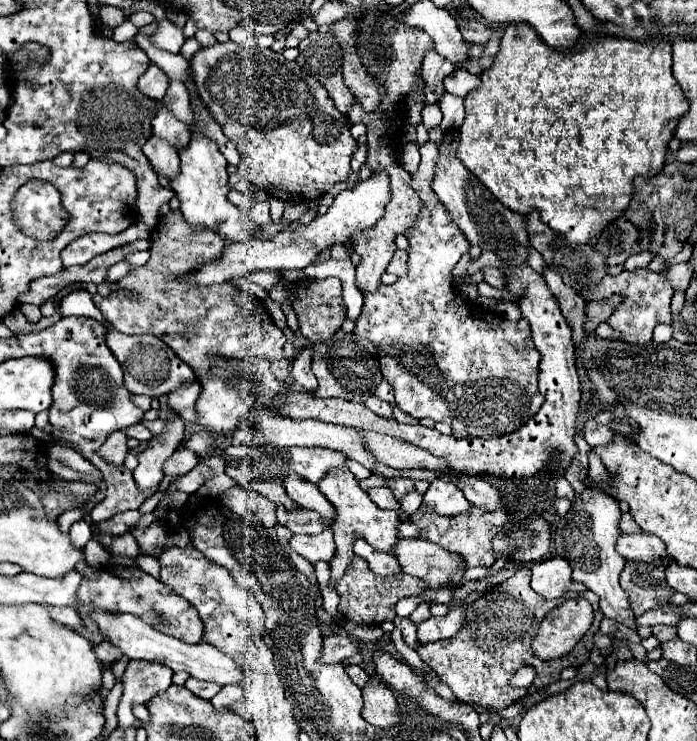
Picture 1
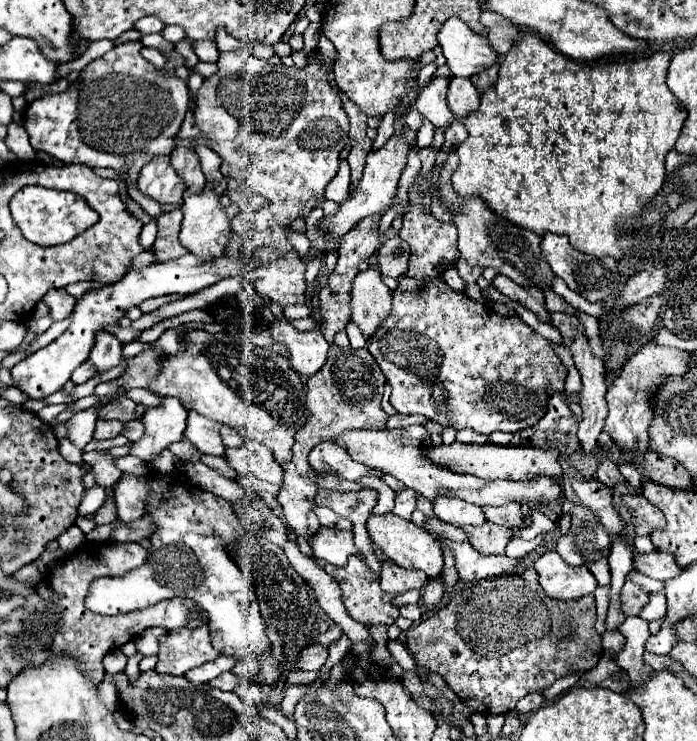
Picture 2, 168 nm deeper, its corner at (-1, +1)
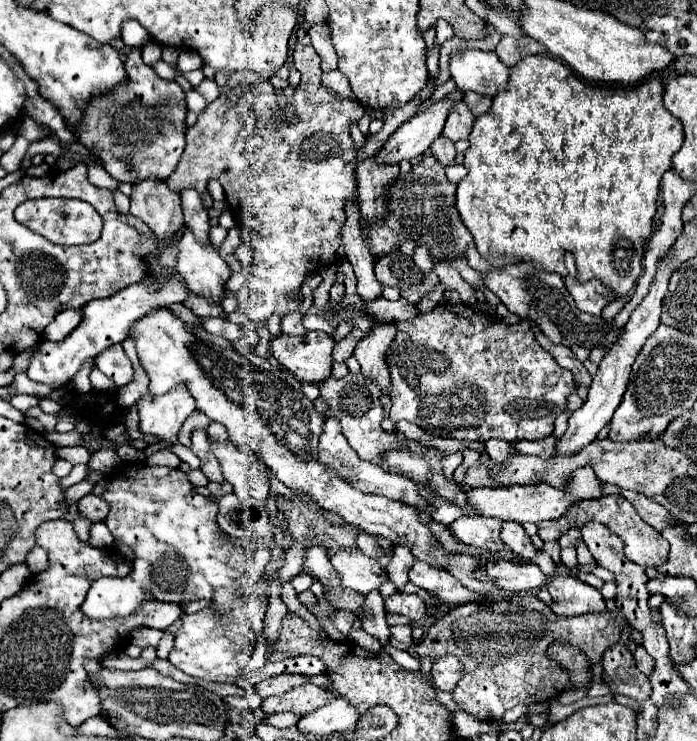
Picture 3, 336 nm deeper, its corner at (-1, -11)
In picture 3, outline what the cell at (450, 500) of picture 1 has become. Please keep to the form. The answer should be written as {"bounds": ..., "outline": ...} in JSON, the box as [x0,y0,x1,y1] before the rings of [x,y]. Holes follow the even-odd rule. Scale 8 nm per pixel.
{"bounds":[449,516,523,562],"outline":[[[463,516],[463,518],[455,520],[449,528],[453,530],[455,538],[461,540],[463,544],[477,546],[487,552],[499,554],[499,556],[503,556],[505,562],[523,562],[513,552],[509,552],[509,548],[505,548],[503,540],[499,538],[501,524],[503,524],[503,520],[481,518],[481,516]]]}

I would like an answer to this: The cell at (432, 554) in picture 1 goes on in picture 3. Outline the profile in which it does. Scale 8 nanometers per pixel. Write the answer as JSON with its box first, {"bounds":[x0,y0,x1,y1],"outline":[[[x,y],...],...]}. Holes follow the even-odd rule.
{"bounds":[487,562,547,592],"outline":[[[495,562],[487,566],[487,574],[505,588],[507,592],[521,592],[521,590],[535,590],[547,584],[547,576],[539,570],[539,566],[527,564],[505,564]]]}

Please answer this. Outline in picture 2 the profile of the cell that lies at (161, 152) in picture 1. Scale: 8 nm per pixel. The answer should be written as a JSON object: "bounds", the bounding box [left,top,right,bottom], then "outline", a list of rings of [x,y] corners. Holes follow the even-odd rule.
{"bounds":[139,156,185,206],"outline":[[[155,156],[139,174],[139,190],[161,204],[181,206],[185,182],[177,176],[169,156]]]}

